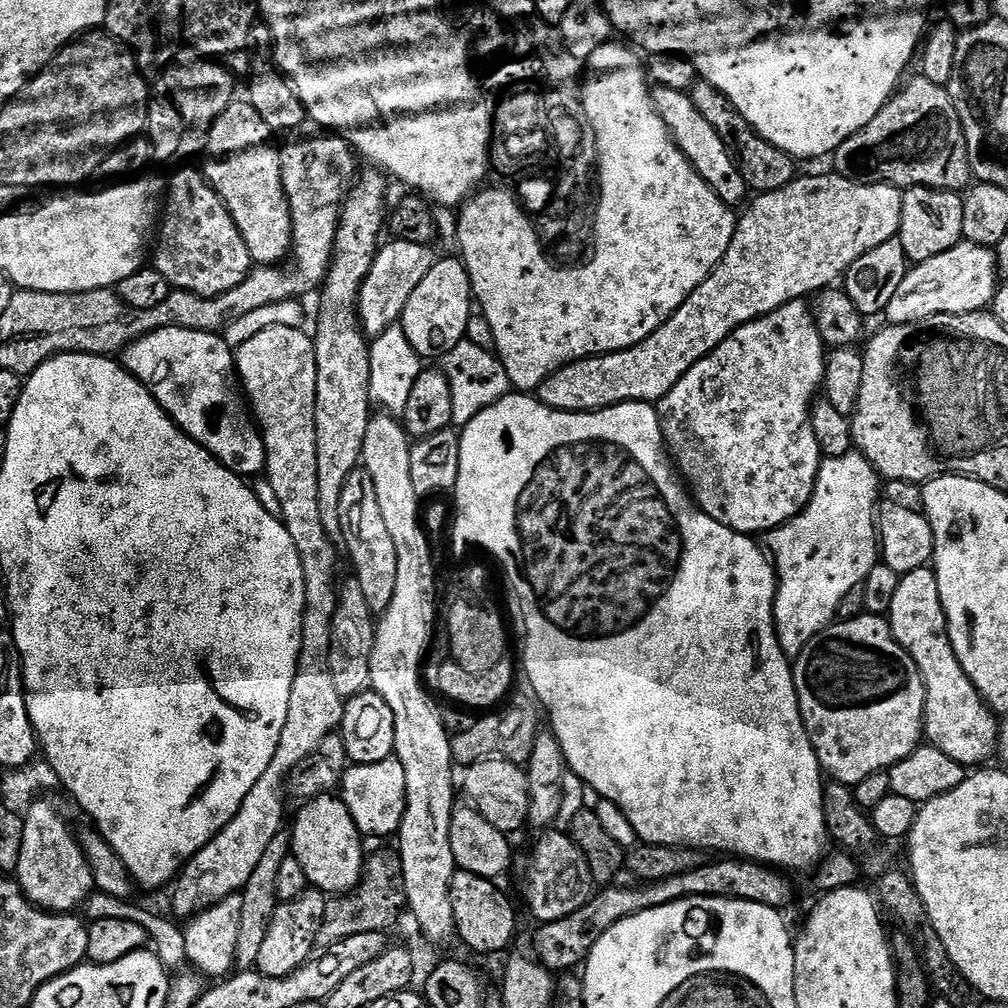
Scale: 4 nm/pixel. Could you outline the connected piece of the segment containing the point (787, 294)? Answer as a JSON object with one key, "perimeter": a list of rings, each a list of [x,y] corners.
{"perimeter":[[[835,174],[803,176],[791,180],[782,190],[757,195],[756,201],[753,199],[743,209],[744,216],[742,212],[737,219],[734,238],[716,269],[662,327],[650,334],[650,338],[621,352],[587,356],[585,360],[576,360],[557,368],[539,386],[540,403],[559,412],[596,412],[599,408],[612,408],[615,404],[659,402],[666,393],[674,390],[690,366],[706,358],[706,354],[713,352],[731,332],[786,306],[786,302],[803,300],[835,285],[848,268],[862,258],[862,254],[874,250],[874,246],[882,246],[882,242],[899,237],[904,201],[901,189],[893,184],[856,184]]]}

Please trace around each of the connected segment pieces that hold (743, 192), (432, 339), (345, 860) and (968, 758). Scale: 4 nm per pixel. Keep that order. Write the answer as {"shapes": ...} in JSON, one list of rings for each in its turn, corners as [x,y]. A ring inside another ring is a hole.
{"shapes":[[[[653,87],[652,101],[658,110],[658,118],[666,122],[666,130],[670,130],[678,150],[682,150],[682,154],[690,162],[690,166],[694,166],[694,170],[706,182],[706,186],[710,186],[710,190],[714,190],[714,194],[718,194],[718,198],[722,198],[724,204],[743,205],[749,199],[750,189],[746,186],[742,174],[738,174],[738,166],[734,166],[722,138],[718,138],[714,126],[710,126],[710,122],[702,118],[691,95],[678,90]]],[[[459,258],[453,260],[437,259],[430,274],[414,286],[414,294],[404,307],[404,315],[398,323],[406,330],[406,338],[410,338],[410,346],[425,361],[439,361],[454,346],[466,339],[466,326],[474,315],[474,297],[472,283],[464,262]]],[[[320,794],[312,800],[296,816],[296,825],[290,828],[290,852],[298,862],[302,862],[302,870],[306,870],[306,878],[313,889],[325,894],[348,892],[360,881],[366,867],[364,848],[360,845],[362,833],[356,828],[354,818],[350,818],[350,810],[346,810],[343,800],[332,794]]],[[[925,566],[913,572],[903,573],[894,593],[886,619],[892,626],[894,638],[914,658],[918,670],[924,679],[924,732],[930,739],[931,747],[942,750],[942,754],[950,754],[954,762],[965,766],[984,766],[991,756],[995,757],[1000,742],[1000,724],[996,720],[997,713],[988,707],[988,703],[978,694],[974,682],[966,678],[962,670],[962,662],[958,662],[958,654],[954,654],[954,646],[950,646],[950,634],[946,614],[942,606],[942,598],[938,594],[935,571]]]]}

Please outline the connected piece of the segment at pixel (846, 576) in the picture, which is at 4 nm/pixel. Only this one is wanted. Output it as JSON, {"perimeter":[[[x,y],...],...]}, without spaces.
{"perimeter":[[[853,450],[844,456],[825,457],[807,506],[792,520],[767,533],[766,548],[776,569],[776,637],[789,658],[800,656],[804,647],[837,619],[839,603],[844,596],[854,587],[864,584],[871,568],[878,563],[875,517],[881,492],[881,477],[861,452]]]}

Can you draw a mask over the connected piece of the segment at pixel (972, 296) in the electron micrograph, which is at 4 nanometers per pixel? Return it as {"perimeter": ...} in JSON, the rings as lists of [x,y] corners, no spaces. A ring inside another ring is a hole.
{"perimeter":[[[961,242],[946,250],[946,254],[938,254],[938,258],[926,258],[926,262],[912,264],[906,278],[902,278],[902,286],[898,286],[894,298],[890,298],[890,306],[886,306],[883,315],[892,323],[889,325],[899,326],[938,314],[982,312],[996,297],[997,287],[995,251]]]}

